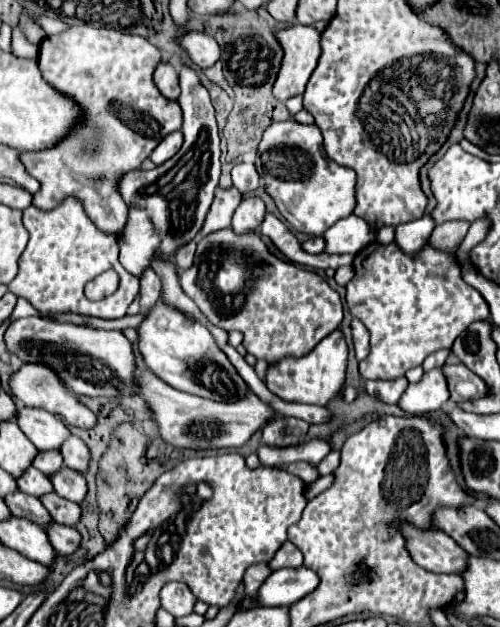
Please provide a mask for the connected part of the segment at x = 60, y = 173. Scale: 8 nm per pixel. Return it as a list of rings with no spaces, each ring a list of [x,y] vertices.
[[[87,22],[73,26],[57,36],[47,36],[39,48],[39,68],[43,78],[63,94],[69,94],[85,108],[85,122],[79,124],[73,134],[61,140],[51,150],[21,152],[21,162],[27,172],[41,182],[37,198],[49,200],[51,204],[37,204],[43,210],[55,208],[65,196],[77,196],[93,224],[103,232],[121,232],[127,224],[127,204],[117,192],[117,178],[129,170],[141,166],[141,162],[155,150],[155,146],[171,132],[181,128],[181,106],[177,100],[165,98],[153,84],[153,70],[161,60],[157,48],[143,36],[123,34],[117,30],[95,28]]]

